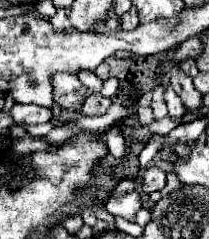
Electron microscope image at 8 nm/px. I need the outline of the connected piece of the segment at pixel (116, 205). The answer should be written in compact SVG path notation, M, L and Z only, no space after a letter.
M132 191L120 199L116 197L108 197L106 205L104 205L112 215L116 217L122 217L122 219L128 219L128 221L134 221L136 219L136 213L142 209L142 199L140 199L140 193L138 191Z

